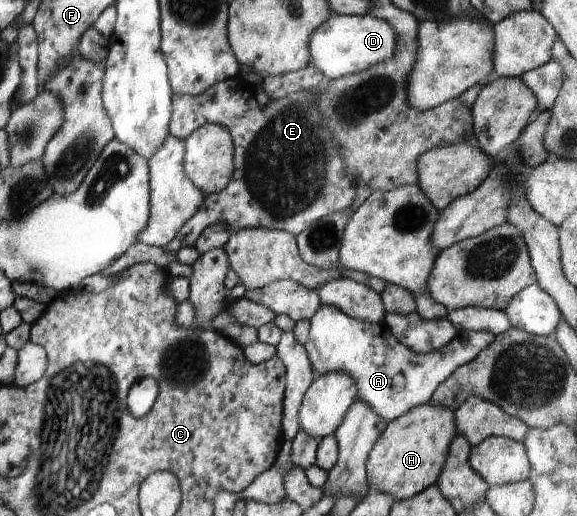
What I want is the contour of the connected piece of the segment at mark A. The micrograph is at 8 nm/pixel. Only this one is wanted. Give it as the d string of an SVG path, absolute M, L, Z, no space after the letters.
M322 306L309 322L306 349L313 373L316 377L343 372L356 381L356 400L366 402L384 422L405 416L413 408L430 403L439 386L446 382L456 369L471 364L481 352L495 341L495 334L486 331L459 329L458 335L445 348L428 354L408 350L391 333L385 323L368 322L352 318L334 306Z

